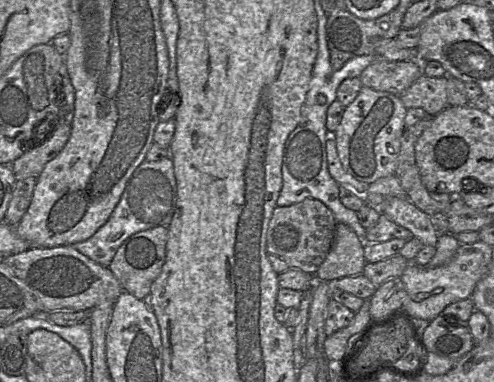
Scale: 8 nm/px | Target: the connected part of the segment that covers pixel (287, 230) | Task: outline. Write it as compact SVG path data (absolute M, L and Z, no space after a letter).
M306 198L289 206L276 206L268 226L266 252L276 273L298 268L309 274L316 274L328 255L336 228L332 211L320 200Z

